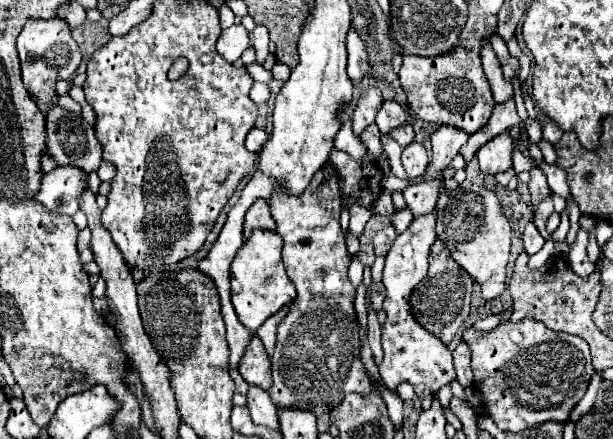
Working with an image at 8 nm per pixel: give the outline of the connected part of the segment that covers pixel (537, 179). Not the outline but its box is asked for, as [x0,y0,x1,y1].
[529,166,549,210]

